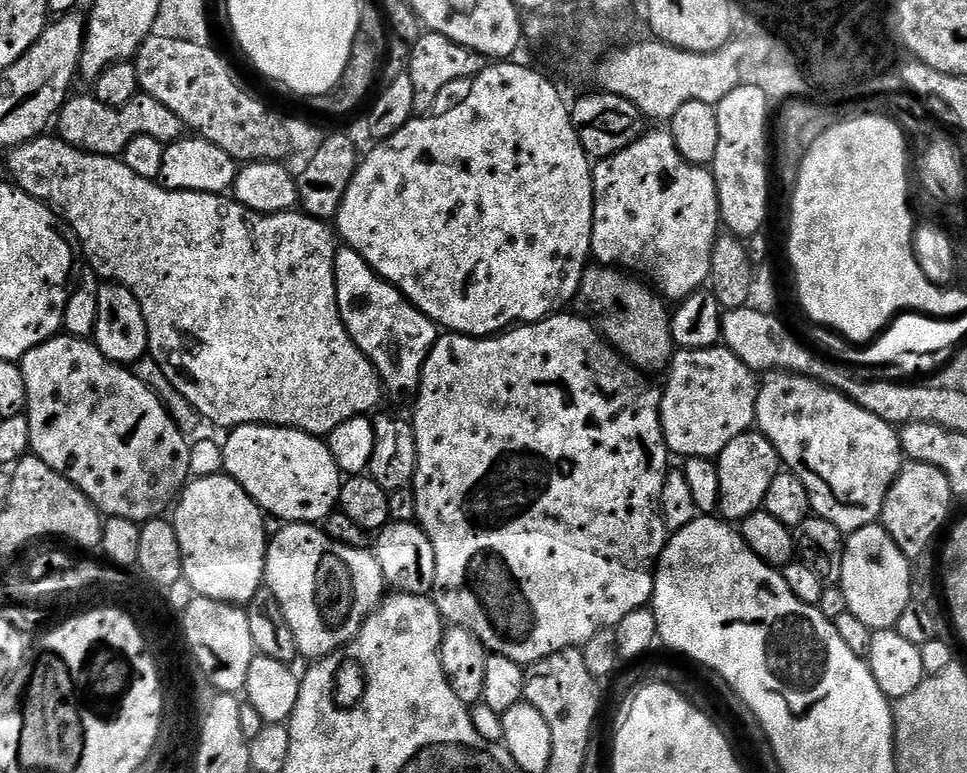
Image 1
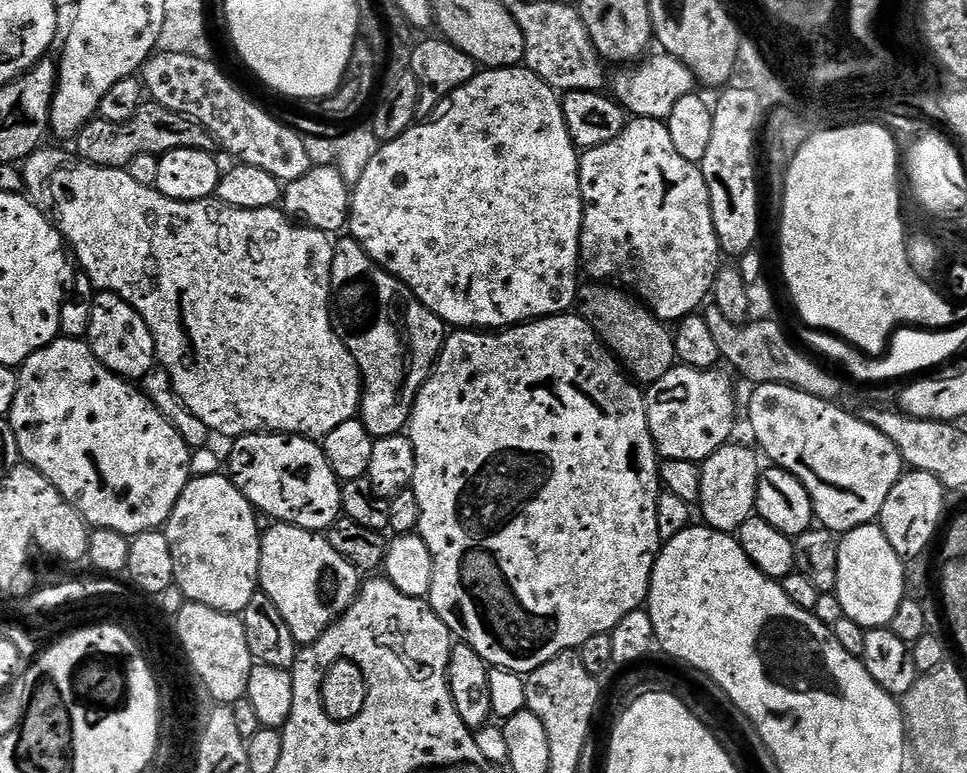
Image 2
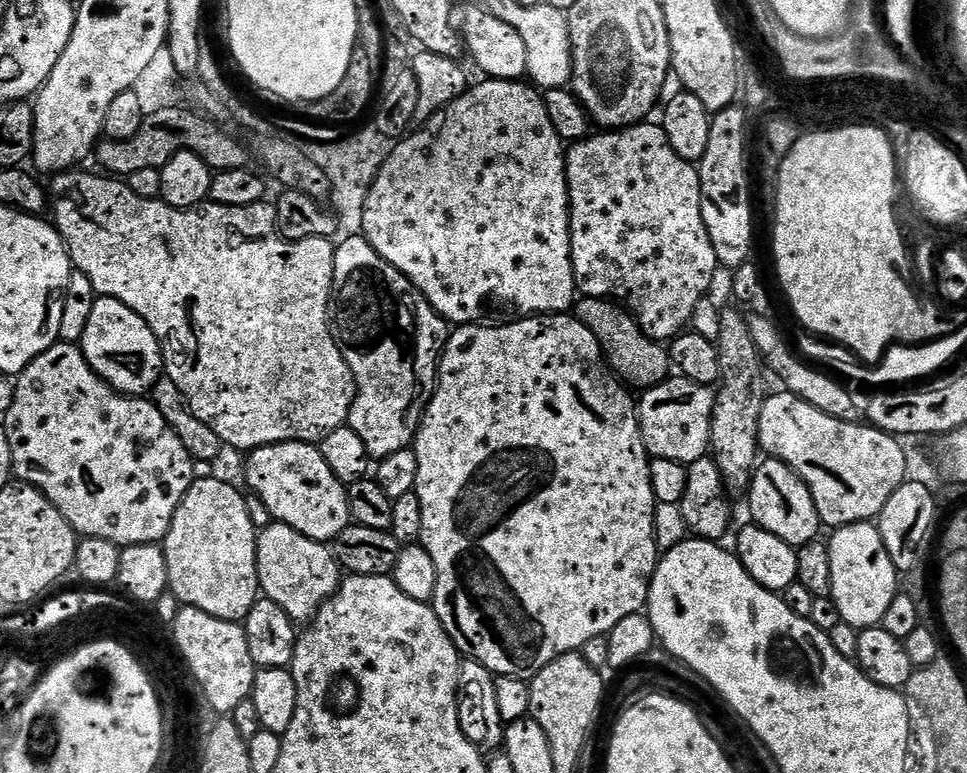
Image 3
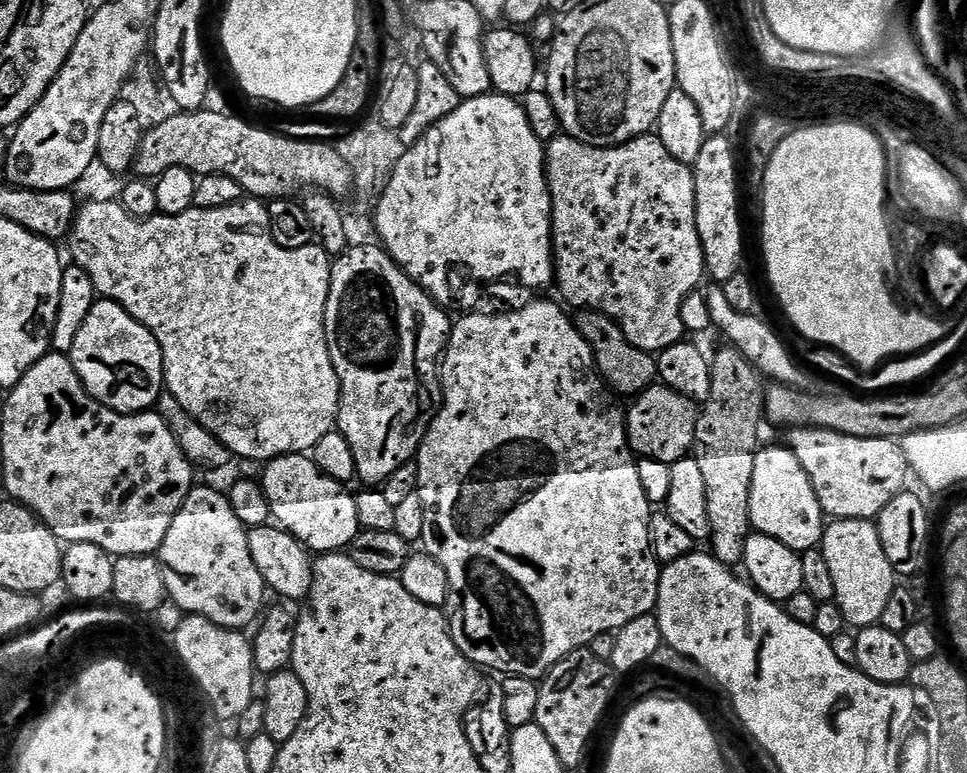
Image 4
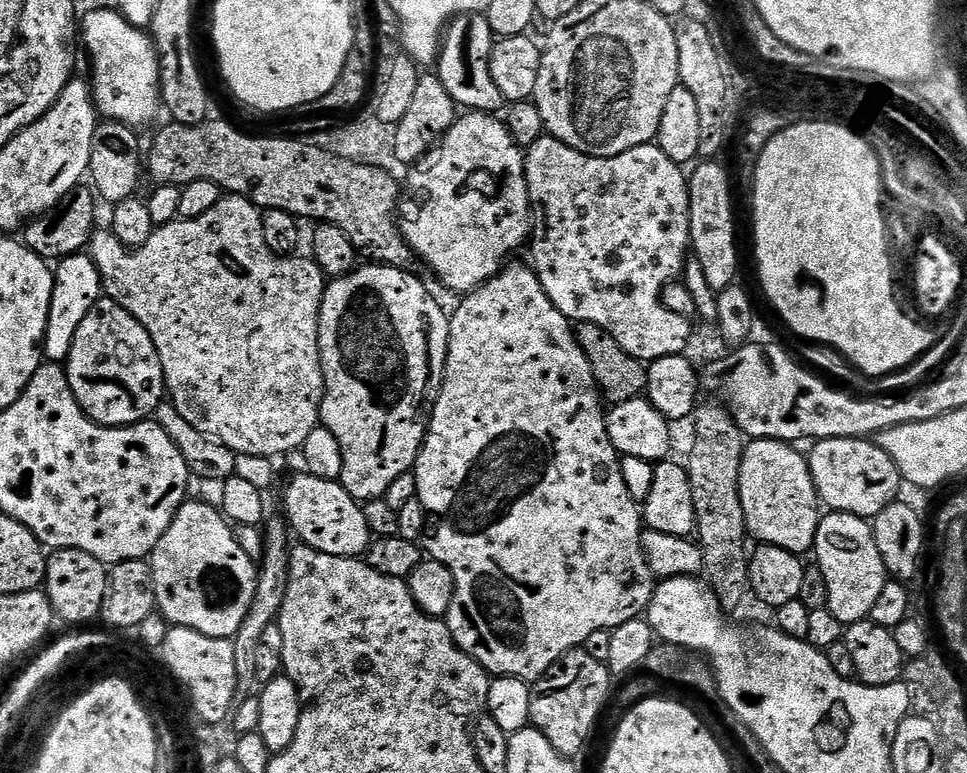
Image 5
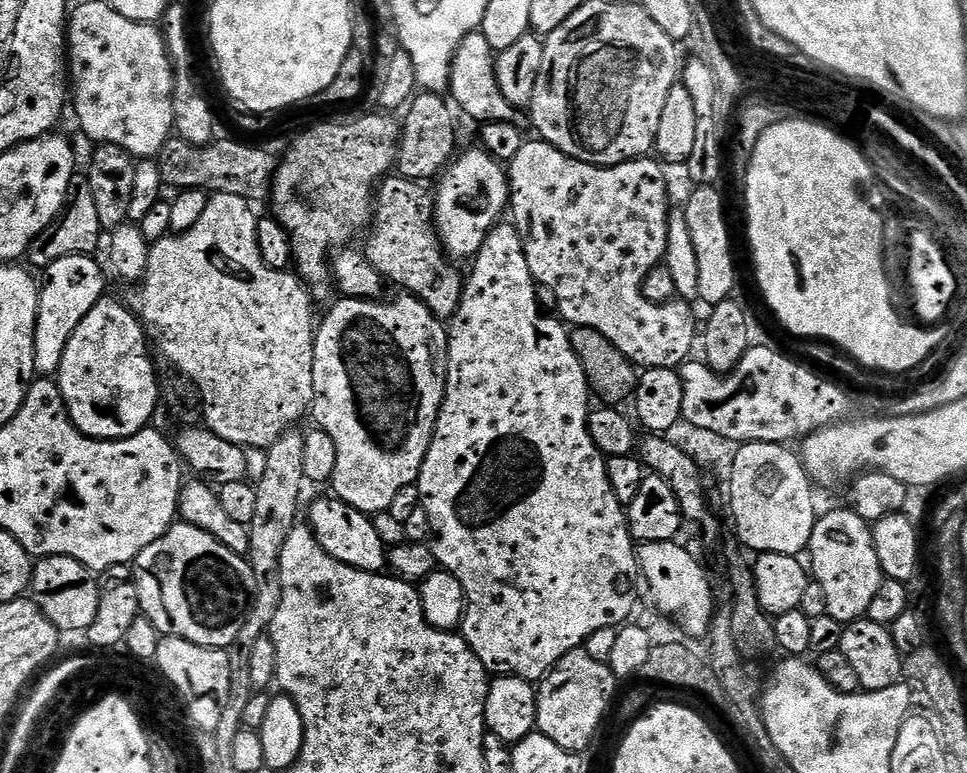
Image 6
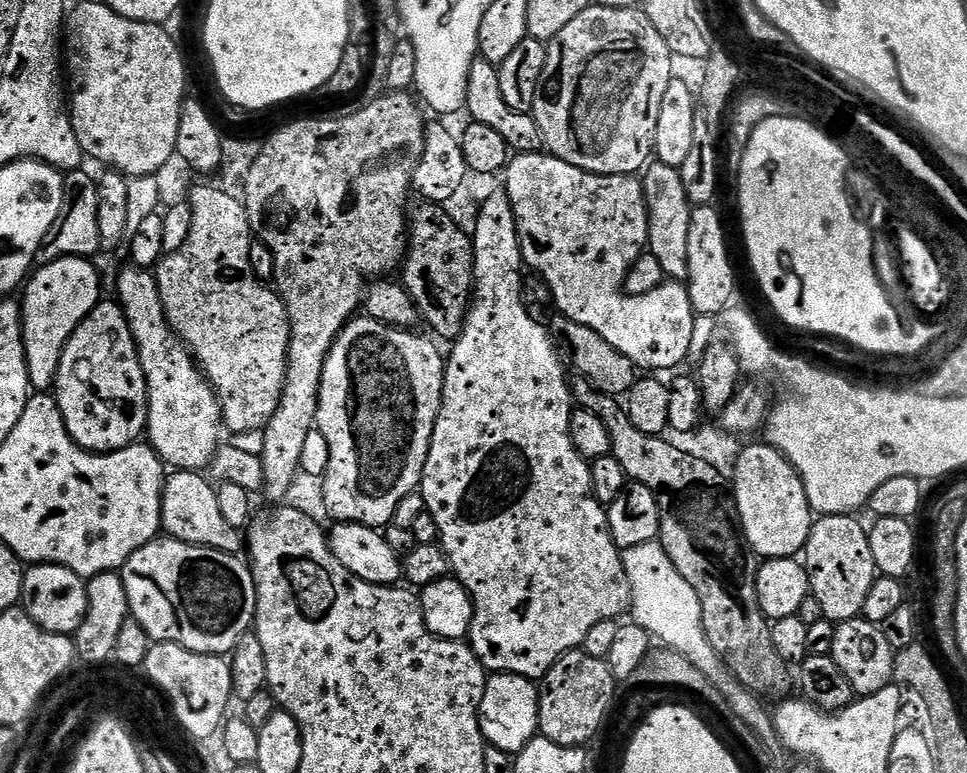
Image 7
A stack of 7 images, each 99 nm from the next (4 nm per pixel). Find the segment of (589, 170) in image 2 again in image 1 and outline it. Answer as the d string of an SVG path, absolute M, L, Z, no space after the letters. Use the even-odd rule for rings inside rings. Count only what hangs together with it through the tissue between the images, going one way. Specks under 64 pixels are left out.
M645 131L634 143L626 146L626 150L618 150L618 154L595 161L592 185L594 222L591 259L597 265L615 266L637 277L647 278L651 287L668 302L684 300L708 284L710 254L722 228L718 190L707 167L686 162L682 154L678 154L671 131Z

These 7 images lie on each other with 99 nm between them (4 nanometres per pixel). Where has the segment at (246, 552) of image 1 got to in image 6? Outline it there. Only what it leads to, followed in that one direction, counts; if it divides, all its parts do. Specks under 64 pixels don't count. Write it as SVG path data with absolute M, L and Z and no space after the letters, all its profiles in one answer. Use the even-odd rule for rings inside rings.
M173 523L162 538L158 538L134 561L134 579L138 586L140 611L155 626L161 637L173 636L186 642L194 642L207 648L223 648L225 650L238 638L238 630L246 626L248 612L252 609L252 599L256 593L254 570L247 559L234 550L222 546L206 530L193 524Z

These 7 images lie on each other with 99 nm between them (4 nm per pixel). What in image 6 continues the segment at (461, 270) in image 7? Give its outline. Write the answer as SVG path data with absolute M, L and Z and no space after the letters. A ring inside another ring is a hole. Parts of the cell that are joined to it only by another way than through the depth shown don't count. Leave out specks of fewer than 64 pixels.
M389 174L375 189L368 245L363 245L362 251L389 285L401 284L407 295L416 296L437 318L448 322L460 309L464 280L440 242L435 215L436 198L427 183Z

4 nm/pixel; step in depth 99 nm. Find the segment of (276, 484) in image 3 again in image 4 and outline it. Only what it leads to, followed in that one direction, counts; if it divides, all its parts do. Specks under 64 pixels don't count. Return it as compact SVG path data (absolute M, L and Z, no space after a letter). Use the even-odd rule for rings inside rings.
M292 452L289 456L276 456L274 459L267 461L263 468L264 493L270 502L272 520L279 527L291 534L294 539L299 540L312 554L343 553L345 550L351 549L354 538L362 529L358 522L355 495L351 491L348 493L349 489L345 485L336 480L331 480L308 454Z

